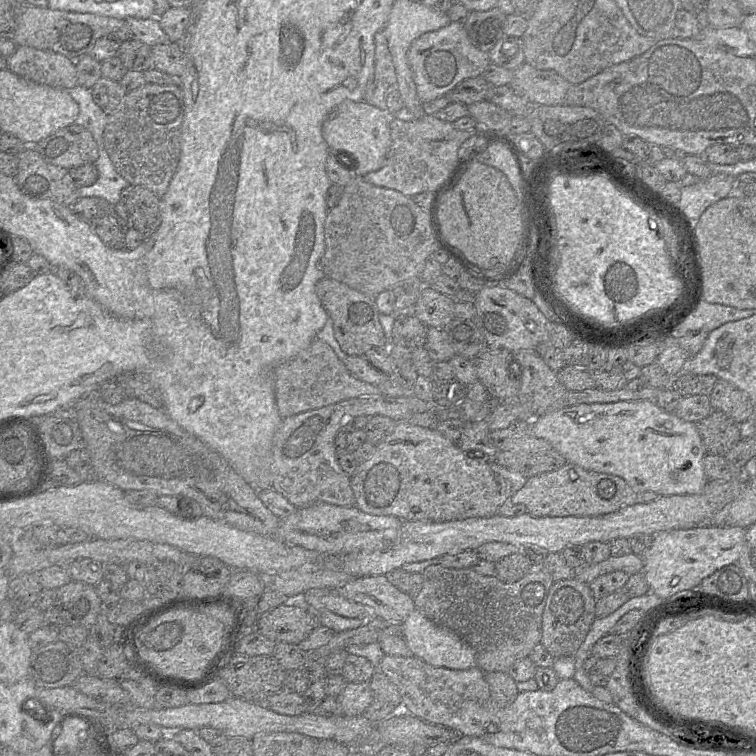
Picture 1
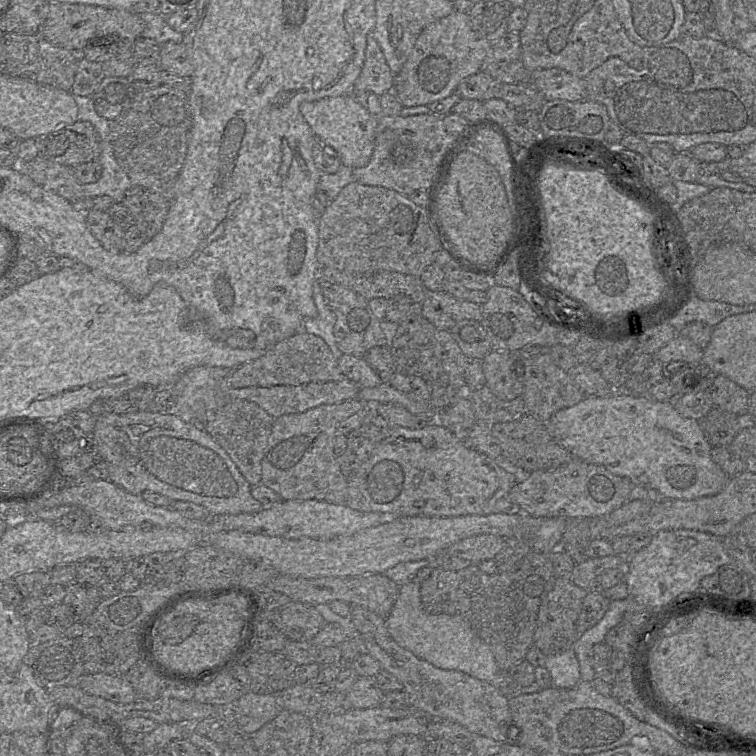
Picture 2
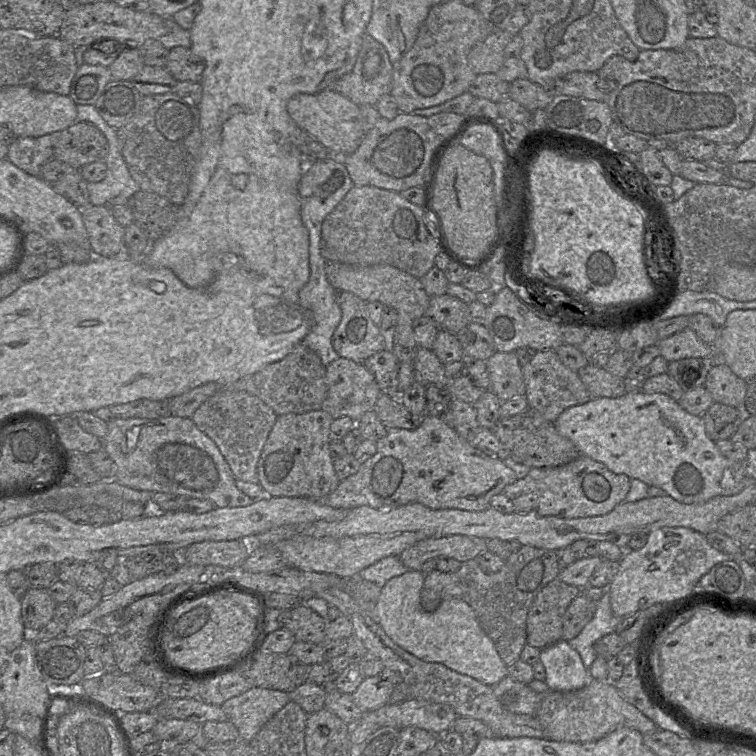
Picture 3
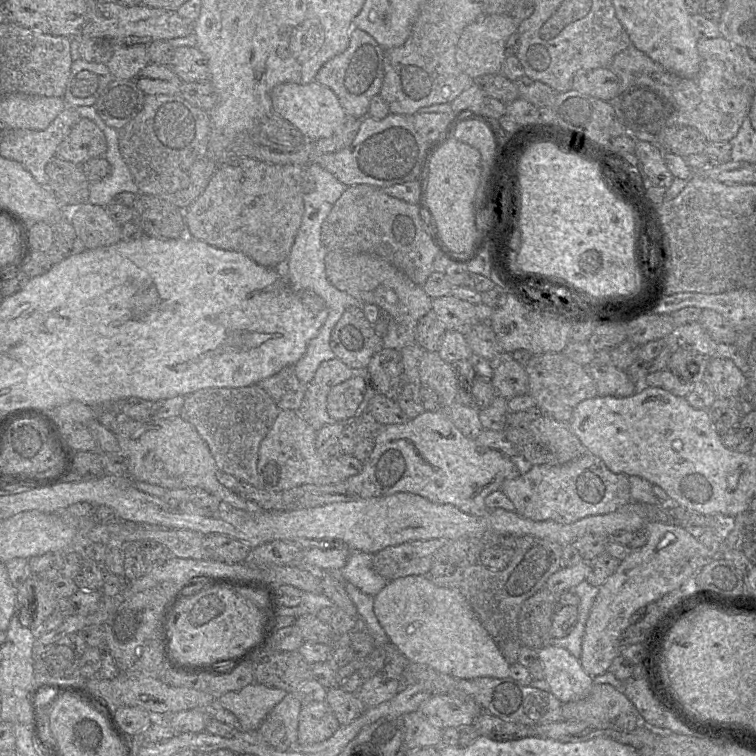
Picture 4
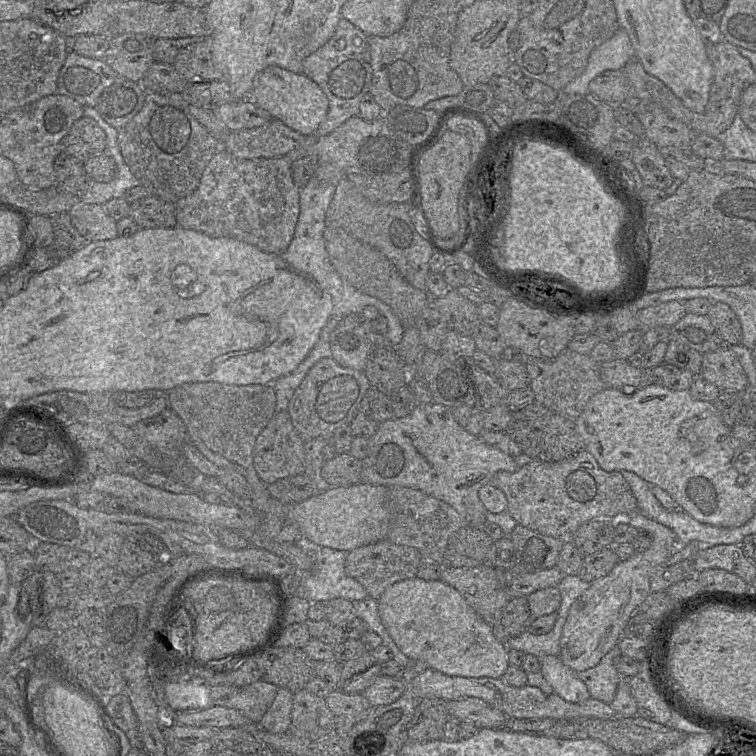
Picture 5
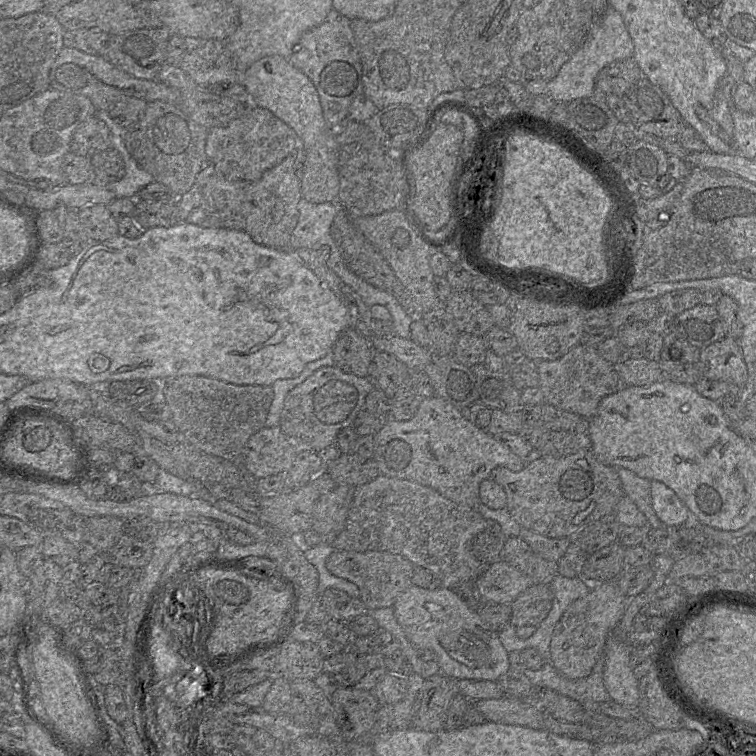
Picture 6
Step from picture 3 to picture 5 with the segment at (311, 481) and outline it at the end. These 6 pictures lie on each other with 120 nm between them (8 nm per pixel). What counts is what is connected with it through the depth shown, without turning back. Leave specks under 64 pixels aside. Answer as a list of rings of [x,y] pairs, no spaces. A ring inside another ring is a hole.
[[[287,410],[275,412],[256,438],[253,451],[254,468],[266,485],[305,473],[304,441],[295,430]]]

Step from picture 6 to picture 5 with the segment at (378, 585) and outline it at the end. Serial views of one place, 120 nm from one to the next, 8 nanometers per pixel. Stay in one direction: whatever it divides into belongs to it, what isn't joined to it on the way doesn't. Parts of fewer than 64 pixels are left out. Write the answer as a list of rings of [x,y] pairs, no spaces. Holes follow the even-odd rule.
[[[381,540],[348,552],[345,572],[366,589],[370,598],[378,600],[384,591],[394,583],[415,578],[423,561],[421,553],[416,548]]]

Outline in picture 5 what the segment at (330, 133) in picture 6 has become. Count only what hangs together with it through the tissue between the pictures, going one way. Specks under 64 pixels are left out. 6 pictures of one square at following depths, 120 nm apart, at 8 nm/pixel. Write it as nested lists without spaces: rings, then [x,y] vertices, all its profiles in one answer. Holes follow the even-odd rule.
[[[269,66],[259,73],[250,99],[273,119],[305,136],[314,135],[325,120],[329,107],[326,95],[314,81],[302,73],[293,73],[279,66]]]

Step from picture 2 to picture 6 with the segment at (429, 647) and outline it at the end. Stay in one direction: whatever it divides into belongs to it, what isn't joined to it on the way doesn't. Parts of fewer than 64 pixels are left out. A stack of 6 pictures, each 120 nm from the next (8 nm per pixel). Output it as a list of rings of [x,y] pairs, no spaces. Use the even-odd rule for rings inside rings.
[[[410,585],[399,594],[393,605],[395,617],[410,644],[416,649],[429,649],[436,655],[440,672],[452,680],[497,681],[509,669],[508,652],[504,649],[497,631],[483,622],[477,609],[471,608],[454,589],[437,587],[424,589]]]

